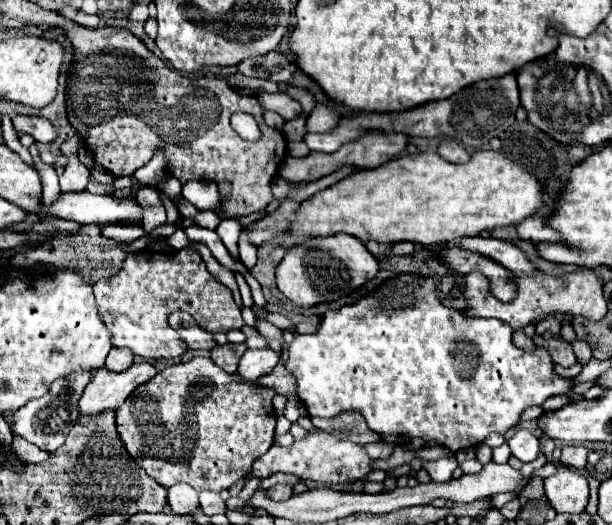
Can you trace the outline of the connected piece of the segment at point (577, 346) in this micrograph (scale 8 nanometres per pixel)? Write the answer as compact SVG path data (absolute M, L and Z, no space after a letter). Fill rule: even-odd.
M576 339L576 341L572 343L572 347L574 347L574 353L576 353L578 361L582 361L582 365L584 365L584 363L588 363L588 359L592 357L590 345L588 345L586 341L582 341L582 339Z

